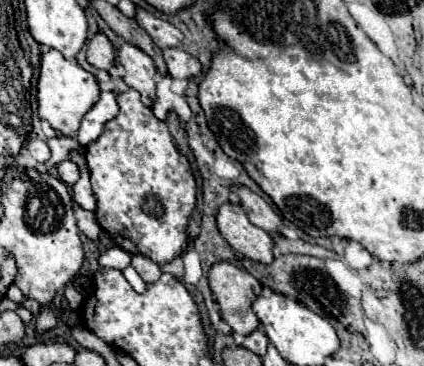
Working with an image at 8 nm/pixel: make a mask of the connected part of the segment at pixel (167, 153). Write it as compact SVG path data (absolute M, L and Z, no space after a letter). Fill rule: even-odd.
M129 89L125 93L117 93L117 103L119 113L105 123L99 139L85 147L85 161L91 173L93 195L97 199L97 223L123 251L131 255L145 255L155 263L169 263L181 255L183 245L187 243L187 221L195 209L197 185L187 157L175 147L167 125L159 121L147 105L143 105L141 95L135 89Z

